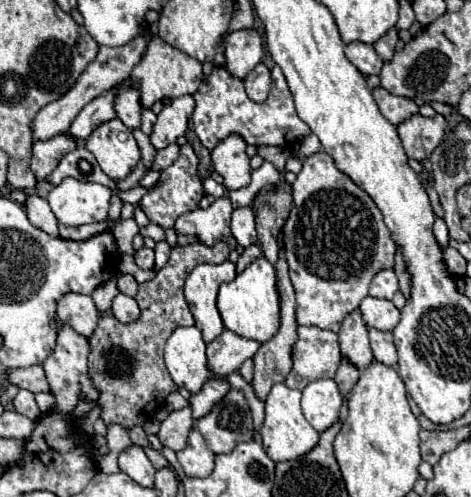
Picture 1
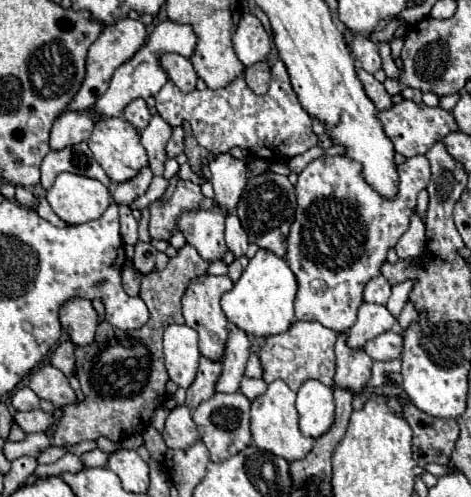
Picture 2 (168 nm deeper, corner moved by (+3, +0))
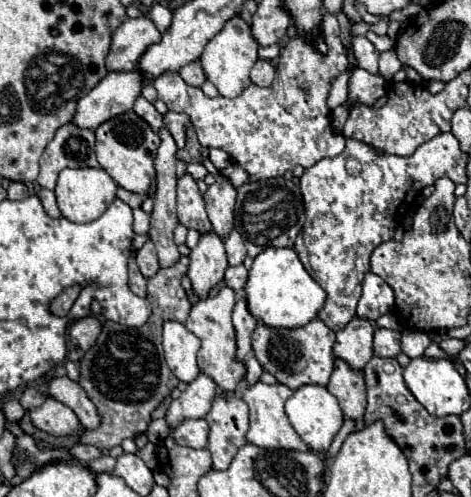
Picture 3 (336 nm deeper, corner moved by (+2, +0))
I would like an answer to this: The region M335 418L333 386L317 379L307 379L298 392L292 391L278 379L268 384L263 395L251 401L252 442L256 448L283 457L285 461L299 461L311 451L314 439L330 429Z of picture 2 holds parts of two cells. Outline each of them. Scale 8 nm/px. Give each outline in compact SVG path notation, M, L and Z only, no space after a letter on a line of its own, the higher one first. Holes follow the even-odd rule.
M278 379L268 384L263 395L251 401L252 442L256 448L283 457L285 461L299 461L311 451L314 438L300 430L299 415L295 406L297 392L292 391L284 381Z
M307 379L297 392L295 406L300 430L314 439L330 429L335 418L333 386L317 379Z

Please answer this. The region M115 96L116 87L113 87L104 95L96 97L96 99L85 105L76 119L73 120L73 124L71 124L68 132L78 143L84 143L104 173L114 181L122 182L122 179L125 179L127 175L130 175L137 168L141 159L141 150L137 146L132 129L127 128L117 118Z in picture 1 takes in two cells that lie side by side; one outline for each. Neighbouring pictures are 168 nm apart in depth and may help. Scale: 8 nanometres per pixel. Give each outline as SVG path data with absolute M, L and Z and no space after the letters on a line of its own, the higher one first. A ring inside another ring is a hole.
M116 87L89 102L73 120L69 135L78 143L84 143L99 125L117 118L115 112Z
M119 118L95 128L84 145L103 172L116 182L122 182L130 175L141 159L141 150L132 129L127 128Z

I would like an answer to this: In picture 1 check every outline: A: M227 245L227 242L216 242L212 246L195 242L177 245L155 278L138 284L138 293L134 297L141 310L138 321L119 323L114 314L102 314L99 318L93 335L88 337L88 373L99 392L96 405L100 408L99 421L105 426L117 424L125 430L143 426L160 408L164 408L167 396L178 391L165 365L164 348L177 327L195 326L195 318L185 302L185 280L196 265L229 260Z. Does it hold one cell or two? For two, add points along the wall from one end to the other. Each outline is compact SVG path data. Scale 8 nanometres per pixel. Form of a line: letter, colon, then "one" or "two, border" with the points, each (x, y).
A: one

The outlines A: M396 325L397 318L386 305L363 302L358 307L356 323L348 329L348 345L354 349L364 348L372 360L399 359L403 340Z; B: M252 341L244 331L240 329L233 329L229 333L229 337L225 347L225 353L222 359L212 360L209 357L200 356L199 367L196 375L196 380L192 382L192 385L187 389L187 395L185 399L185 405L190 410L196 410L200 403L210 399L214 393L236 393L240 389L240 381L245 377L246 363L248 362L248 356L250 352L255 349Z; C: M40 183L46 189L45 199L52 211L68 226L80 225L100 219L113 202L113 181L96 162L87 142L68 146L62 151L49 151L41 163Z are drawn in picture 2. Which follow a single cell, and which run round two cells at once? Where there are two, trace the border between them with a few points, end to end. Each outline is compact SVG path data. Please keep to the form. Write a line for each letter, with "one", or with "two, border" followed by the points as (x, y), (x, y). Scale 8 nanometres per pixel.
A: two, border (394, 329), (386, 330), (373, 336), (363, 347)
B: two, border (222, 359), (221, 372), (214, 385), (215, 391)
C: two, border (110, 189), (96, 178), (63, 171), (55, 177), (53, 183), (46, 190)

